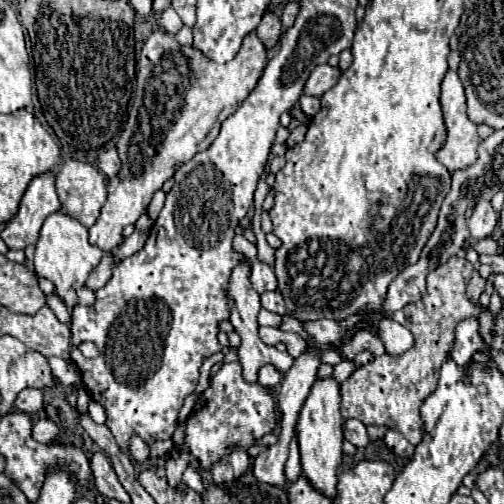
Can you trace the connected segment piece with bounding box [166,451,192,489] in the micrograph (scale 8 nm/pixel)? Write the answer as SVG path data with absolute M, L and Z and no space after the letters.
M186 451L178 459L166 461L166 481L172 485L172 489L180 489L180 485L182 485L182 473L190 465L190 461L192 461L192 457Z

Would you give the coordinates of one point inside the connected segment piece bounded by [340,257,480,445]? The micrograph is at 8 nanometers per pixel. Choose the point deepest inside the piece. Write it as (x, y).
(389, 391)

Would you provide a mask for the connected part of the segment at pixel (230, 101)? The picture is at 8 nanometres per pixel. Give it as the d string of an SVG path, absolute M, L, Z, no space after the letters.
M154 31L146 39L136 67L142 103L138 109L132 109L126 129L116 143L122 171L108 183L108 201L98 221L90 227L90 245L110 253L122 243L122 229L136 223L164 181L170 179L186 159L210 147L222 121L230 117L256 87L266 63L268 49L264 49L264 43L254 31L244 37L238 55L222 65L204 57L204 53L194 47L186 47L184 53L174 35L166 31Z

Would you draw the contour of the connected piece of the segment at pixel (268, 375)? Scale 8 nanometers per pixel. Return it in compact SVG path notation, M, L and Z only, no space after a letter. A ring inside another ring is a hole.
M262 365L258 369L258 381L266 387L274 387L276 383L280 383L280 379L282 379L282 373L274 365Z

